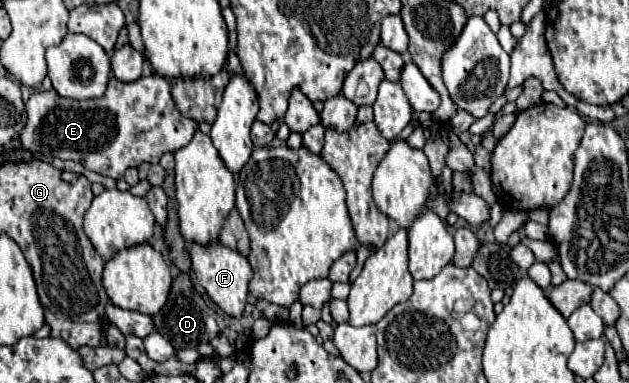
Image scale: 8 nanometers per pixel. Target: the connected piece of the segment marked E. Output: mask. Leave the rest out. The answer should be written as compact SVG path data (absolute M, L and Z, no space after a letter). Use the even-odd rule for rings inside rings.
M114 76L108 82L106 94L102 98L92 100L72 100L62 98L56 90L40 90L26 100L26 126L20 130L18 138L24 150L40 152L60 160L78 160L92 172L110 176L114 180L124 178L126 168L138 168L142 162L156 164L164 152L176 152L186 146L194 132L198 130L198 122L192 118L184 118L170 96L170 84L162 76L142 76L134 82L120 82Z

